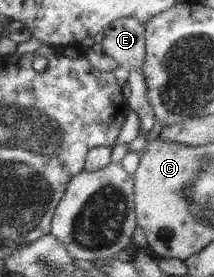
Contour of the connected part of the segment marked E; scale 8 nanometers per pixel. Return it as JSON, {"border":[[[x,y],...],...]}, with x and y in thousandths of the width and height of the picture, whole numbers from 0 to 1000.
{"border":[[[621,61],[533,72],[486,116],[481,188],[593,253],[673,260],[682,90]]]}

